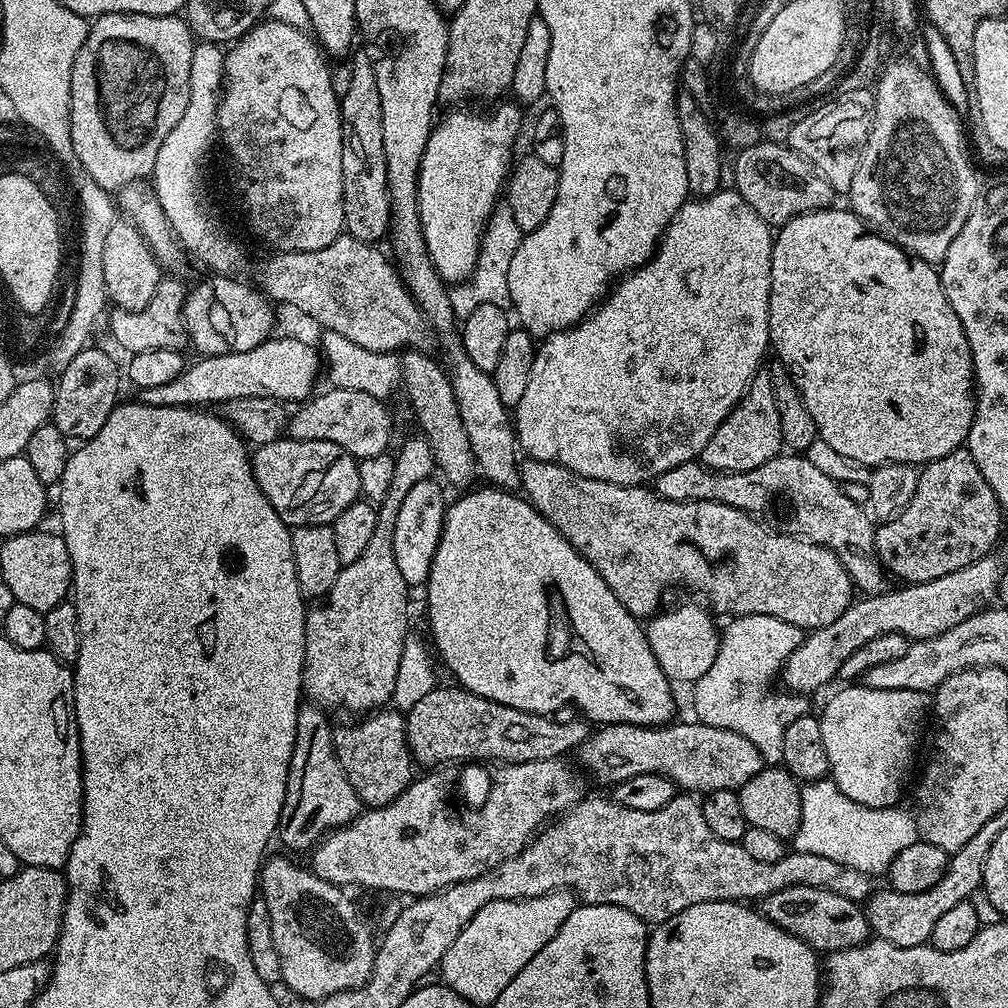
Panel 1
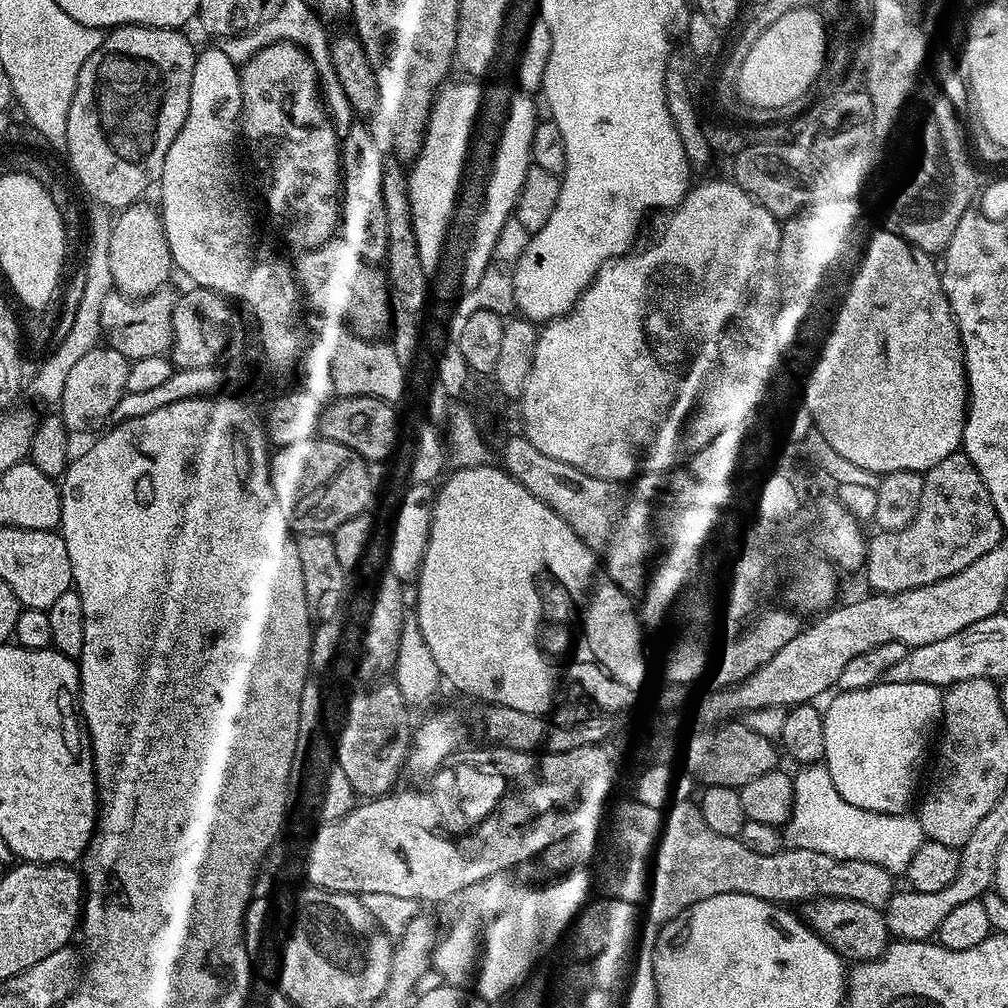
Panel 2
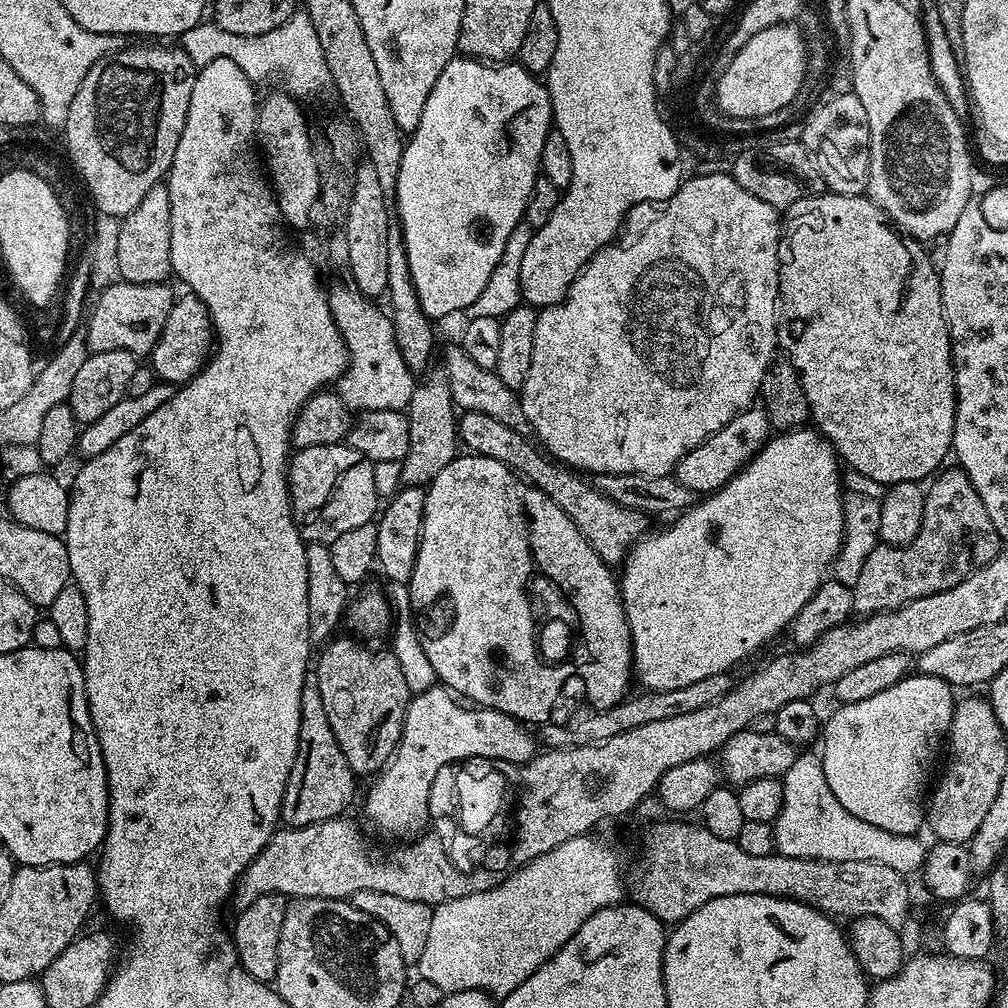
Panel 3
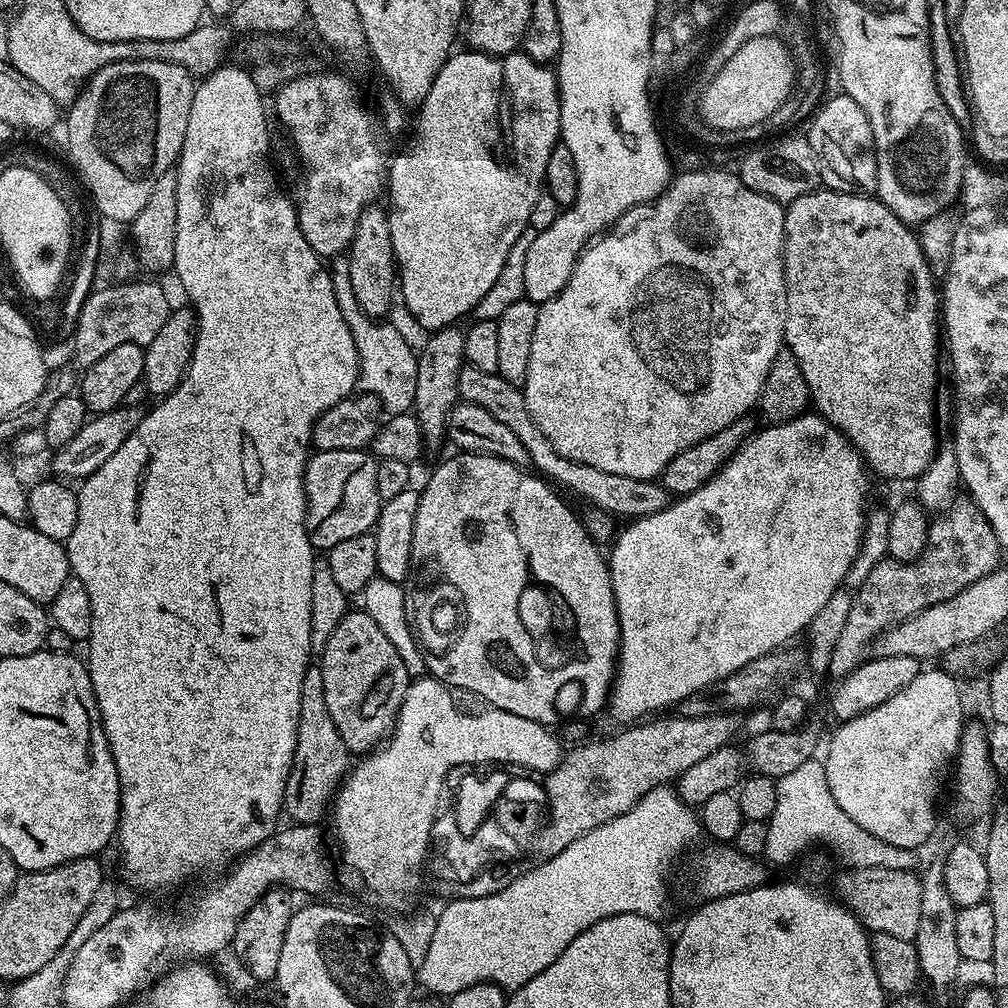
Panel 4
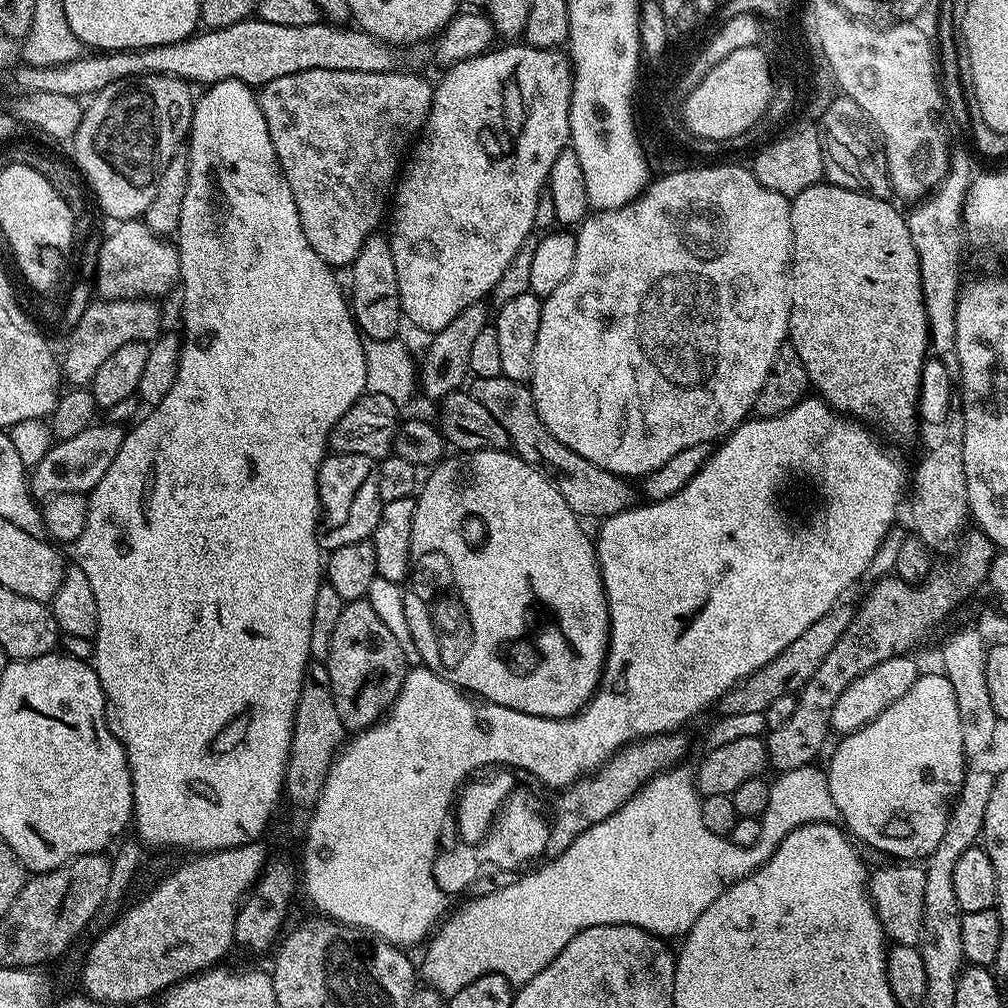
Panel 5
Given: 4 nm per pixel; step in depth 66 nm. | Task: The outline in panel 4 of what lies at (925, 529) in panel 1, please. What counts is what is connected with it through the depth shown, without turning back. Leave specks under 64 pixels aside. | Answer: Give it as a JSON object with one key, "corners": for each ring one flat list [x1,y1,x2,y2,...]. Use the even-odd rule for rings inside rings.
{"corners":[[957,498,953,500,949,508,943,509,929,523,928,541,926,542,919,560,893,560,885,558,880,560,867,575,862,586,851,593,852,605,844,616,844,625,840,633,834,636,836,645,829,658,829,670,827,675,832,678,839,678,850,674,859,664,869,659,870,649,876,640,887,628,893,628,904,620,909,620,914,614,934,606,938,602,946,602,948,598,954,598,966,586,978,582,978,578,986,578,986,574,993,572,995,568,1001,567,1002,549,990,522,982,514,982,510,970,498]]}

